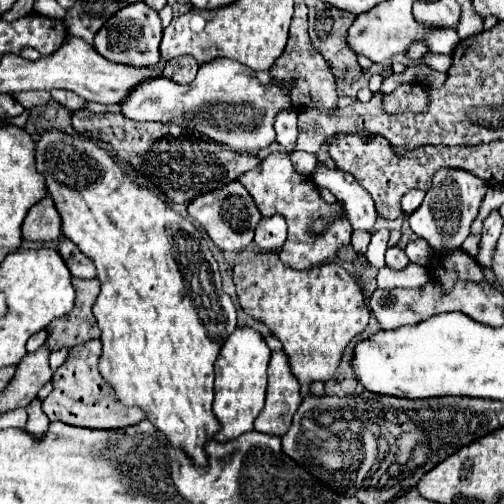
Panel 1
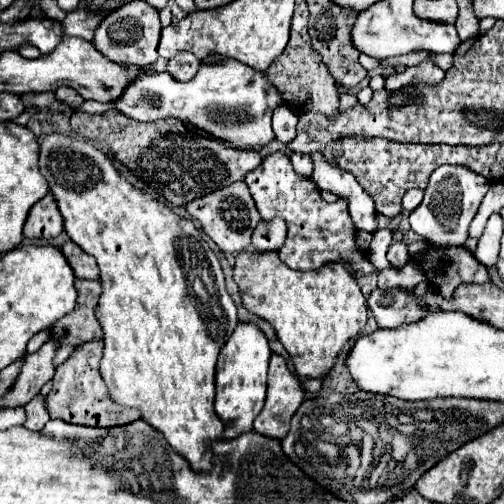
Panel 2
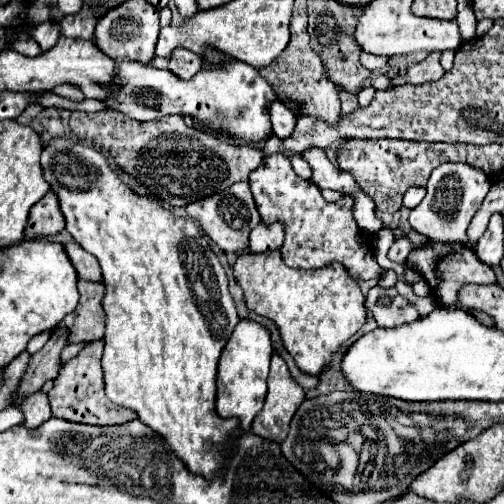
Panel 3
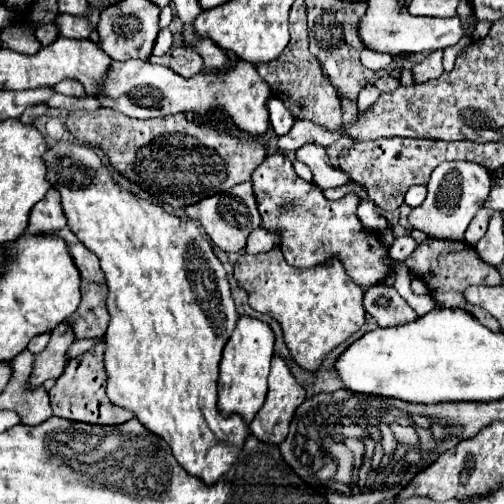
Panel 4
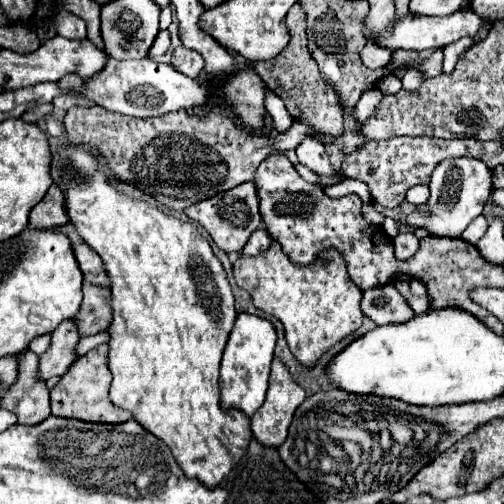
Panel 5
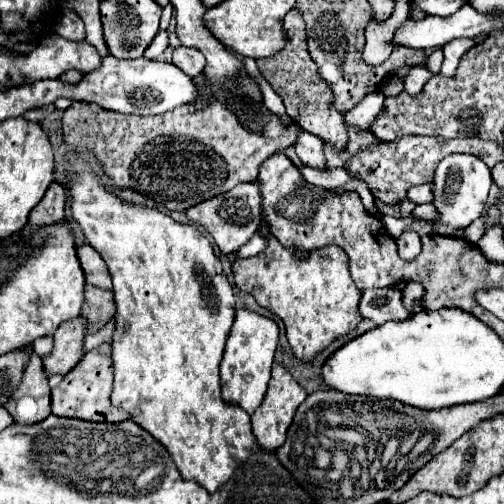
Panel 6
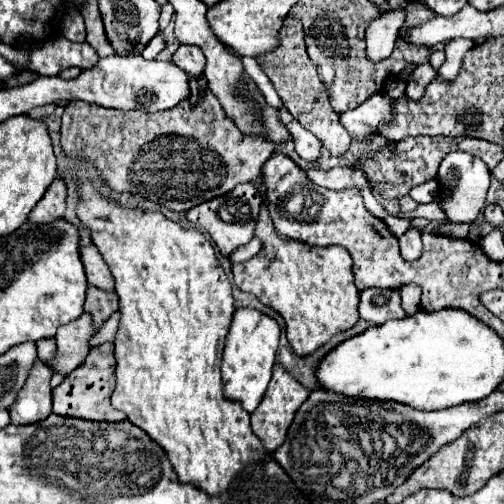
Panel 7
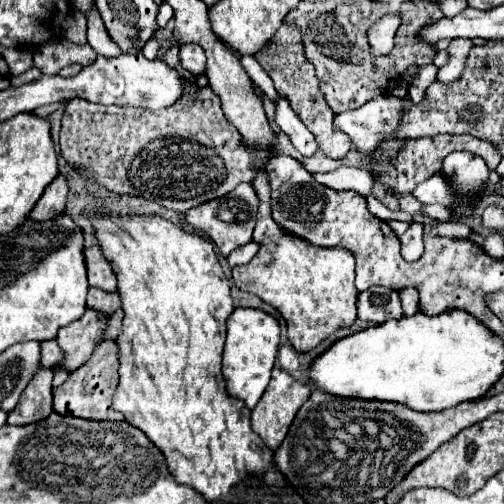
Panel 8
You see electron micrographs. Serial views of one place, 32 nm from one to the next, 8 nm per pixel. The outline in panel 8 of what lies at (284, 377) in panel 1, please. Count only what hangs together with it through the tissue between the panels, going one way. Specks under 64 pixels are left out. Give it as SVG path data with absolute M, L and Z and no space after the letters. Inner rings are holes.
M282 368L272 370L272 380L270 380L264 396L260 398L258 406L252 410L252 430L262 438L262 442L270 450L276 450L282 444L282 440L284 440L284 436L286 436L298 408L308 400L310 392L312 392L310 386L294 380L286 370L282 370Z

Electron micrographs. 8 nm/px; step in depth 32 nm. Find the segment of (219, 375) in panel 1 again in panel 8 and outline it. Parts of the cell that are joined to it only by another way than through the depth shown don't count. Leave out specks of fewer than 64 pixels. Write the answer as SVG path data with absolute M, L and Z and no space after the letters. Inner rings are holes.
M236 308L230 314L224 360L222 360L222 376L226 382L226 392L232 398L242 400L250 410L254 410L254 406L258 404L270 382L270 372L278 354L278 340L280 340L280 326L276 318L272 318L270 314L254 308Z

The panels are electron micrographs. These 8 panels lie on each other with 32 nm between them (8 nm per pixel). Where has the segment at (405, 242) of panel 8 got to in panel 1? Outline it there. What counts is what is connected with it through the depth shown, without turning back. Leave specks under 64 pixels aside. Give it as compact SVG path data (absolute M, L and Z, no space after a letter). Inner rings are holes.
M392 246L386 252L386 266L392 270L404 270L408 266L408 258L400 246Z

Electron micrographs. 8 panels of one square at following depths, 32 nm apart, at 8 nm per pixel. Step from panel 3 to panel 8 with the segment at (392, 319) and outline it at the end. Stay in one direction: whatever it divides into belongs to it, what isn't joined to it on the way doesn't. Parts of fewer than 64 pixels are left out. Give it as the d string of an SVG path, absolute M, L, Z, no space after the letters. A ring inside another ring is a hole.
M372 286L358 294L358 318L370 324L382 324L390 318L402 318L398 292L382 286Z

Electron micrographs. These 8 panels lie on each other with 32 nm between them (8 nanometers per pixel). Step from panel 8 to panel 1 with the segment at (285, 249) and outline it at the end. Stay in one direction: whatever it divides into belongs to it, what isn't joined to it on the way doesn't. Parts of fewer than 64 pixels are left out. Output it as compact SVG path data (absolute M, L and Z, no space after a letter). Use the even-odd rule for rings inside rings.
M240 250L234 260L234 284L242 310L260 320L282 342L292 372L300 380L300 394L310 392L312 382L328 382L354 336L370 318L360 284L342 266L322 264L318 268L288 268L278 252Z

